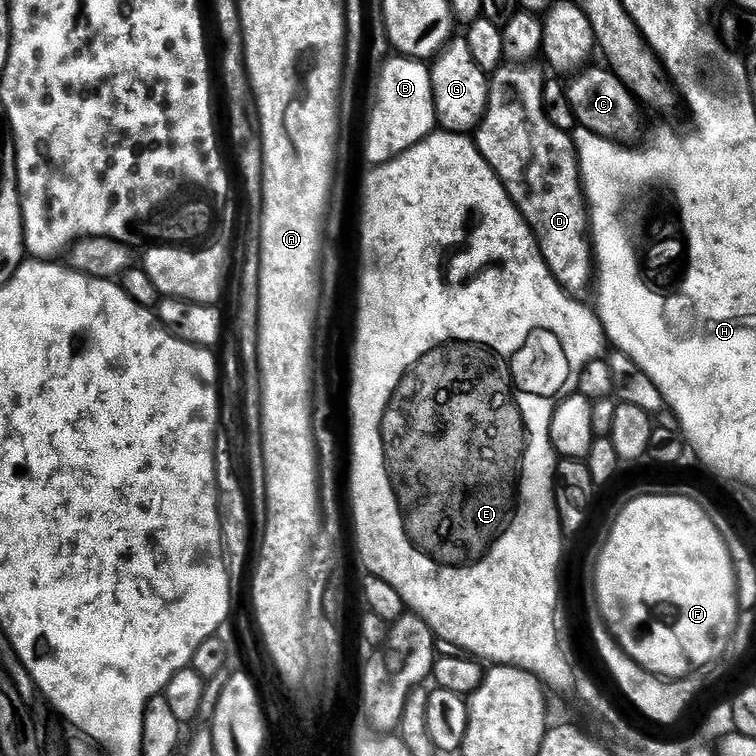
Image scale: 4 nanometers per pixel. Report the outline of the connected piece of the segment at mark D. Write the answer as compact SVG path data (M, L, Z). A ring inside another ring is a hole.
M489 83L488 112L474 133L482 158L498 174L510 198L526 218L536 241L540 244L540 257L567 292L584 294L594 280L594 253L590 239L590 213L580 179L580 157L576 155L573 137L554 124L547 116L543 104L523 95L509 95L506 86Z

